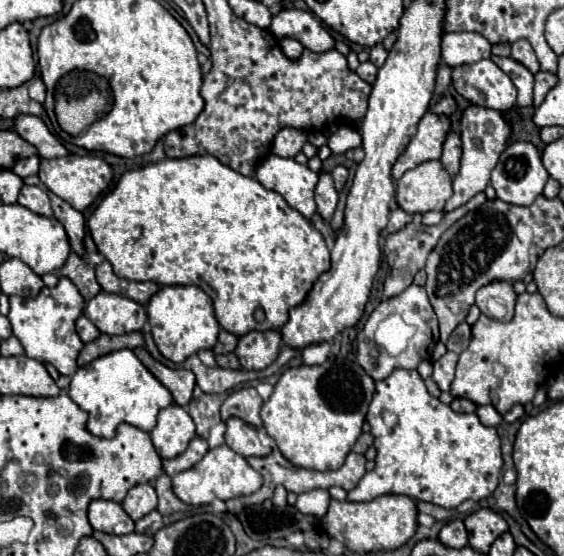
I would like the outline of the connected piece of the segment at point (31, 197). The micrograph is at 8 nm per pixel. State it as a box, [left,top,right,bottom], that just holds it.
[18,186,52,218]

